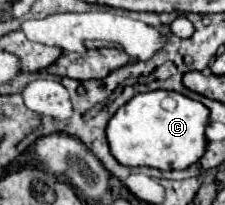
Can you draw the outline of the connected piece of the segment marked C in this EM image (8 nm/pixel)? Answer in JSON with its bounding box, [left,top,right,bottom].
[106,91,208,171]

